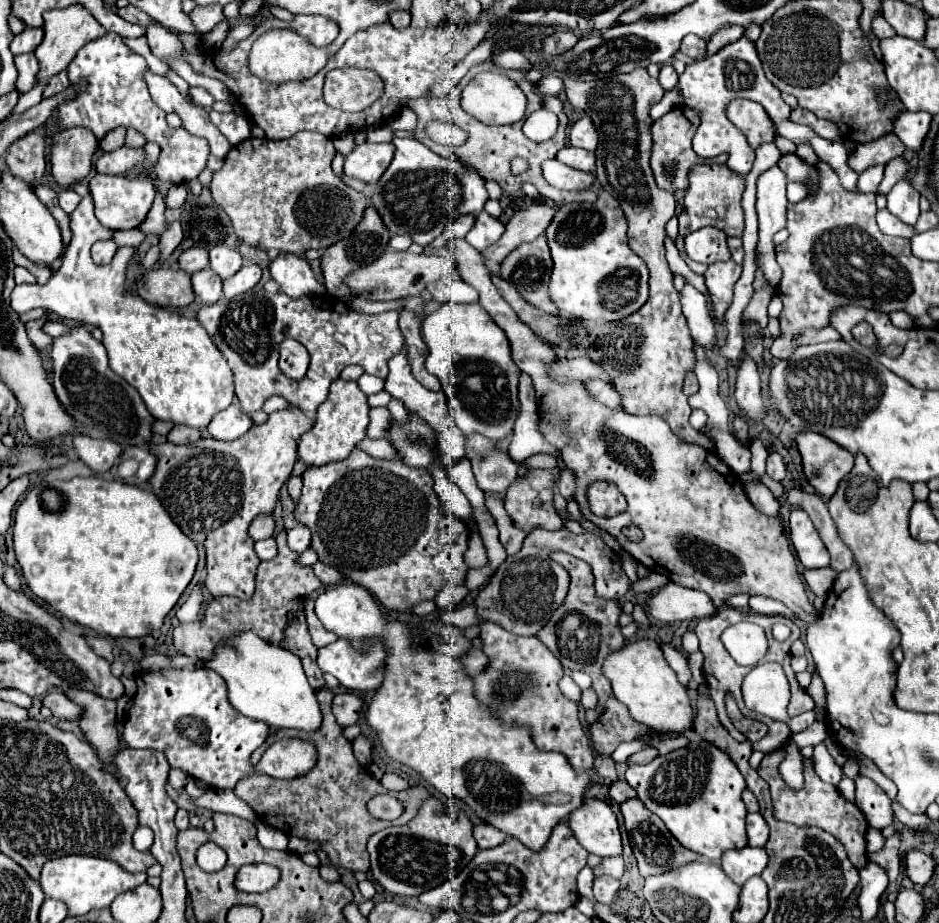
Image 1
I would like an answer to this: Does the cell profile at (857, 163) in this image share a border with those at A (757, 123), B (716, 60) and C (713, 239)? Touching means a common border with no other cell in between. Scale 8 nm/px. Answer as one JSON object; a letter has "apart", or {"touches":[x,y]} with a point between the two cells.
{"A":"apart","B":{"touches":[850,167]},"C":"apart"}

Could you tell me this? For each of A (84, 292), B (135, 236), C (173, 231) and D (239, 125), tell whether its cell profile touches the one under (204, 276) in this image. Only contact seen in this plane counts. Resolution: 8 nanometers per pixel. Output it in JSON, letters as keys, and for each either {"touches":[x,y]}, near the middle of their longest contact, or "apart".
{"A":"apart","B":"apart","C":"apart","D":"apart"}

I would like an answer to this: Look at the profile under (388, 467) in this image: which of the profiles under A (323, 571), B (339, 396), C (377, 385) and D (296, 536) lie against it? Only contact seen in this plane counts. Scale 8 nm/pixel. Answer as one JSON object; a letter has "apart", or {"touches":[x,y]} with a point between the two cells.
{"A":{"touches":[333,568]},"B":{"touches":[334,460]},"C":"apart","D":{"touches":[309,530]}}

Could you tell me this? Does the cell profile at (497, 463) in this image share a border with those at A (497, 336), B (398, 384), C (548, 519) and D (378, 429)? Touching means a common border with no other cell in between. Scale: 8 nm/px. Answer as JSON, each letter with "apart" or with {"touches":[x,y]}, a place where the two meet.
{"A":{"touches":[483,436]},"B":{"touches":[464,445]},"C":{"touches":[507,489]},"D":"apart"}

